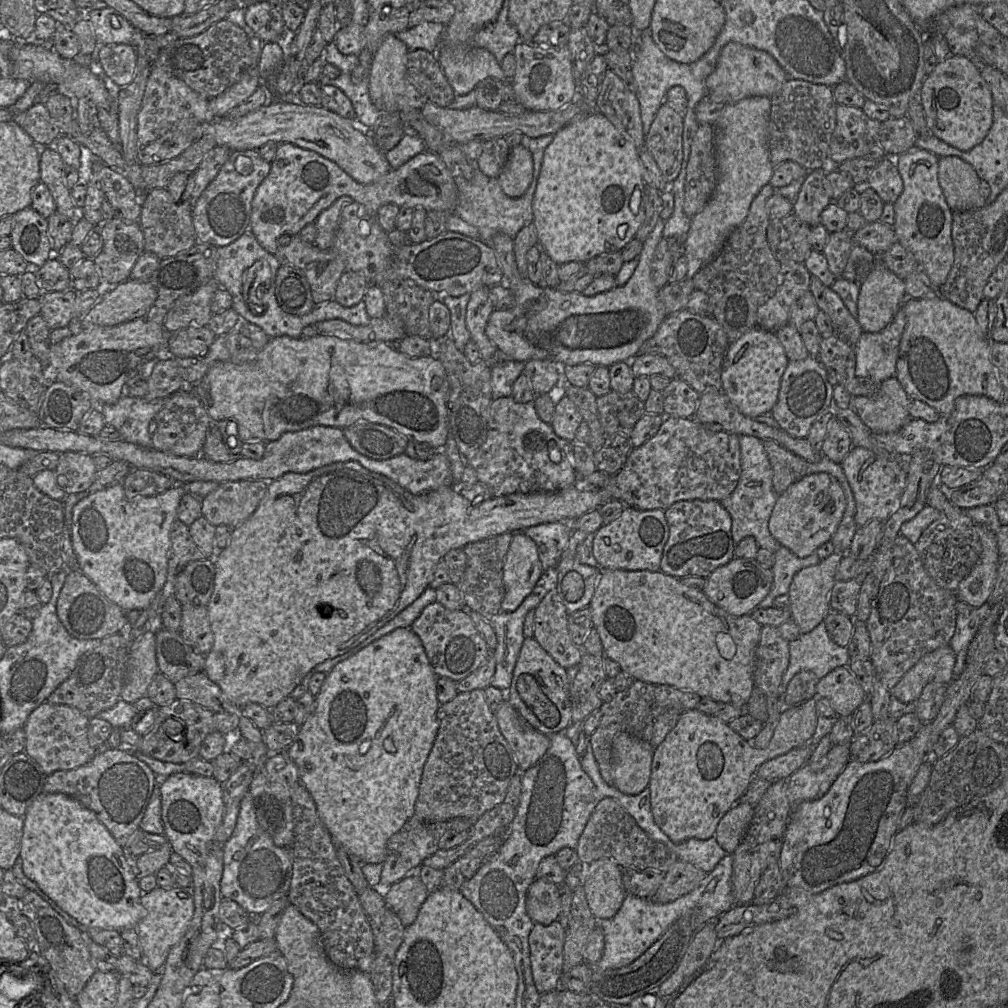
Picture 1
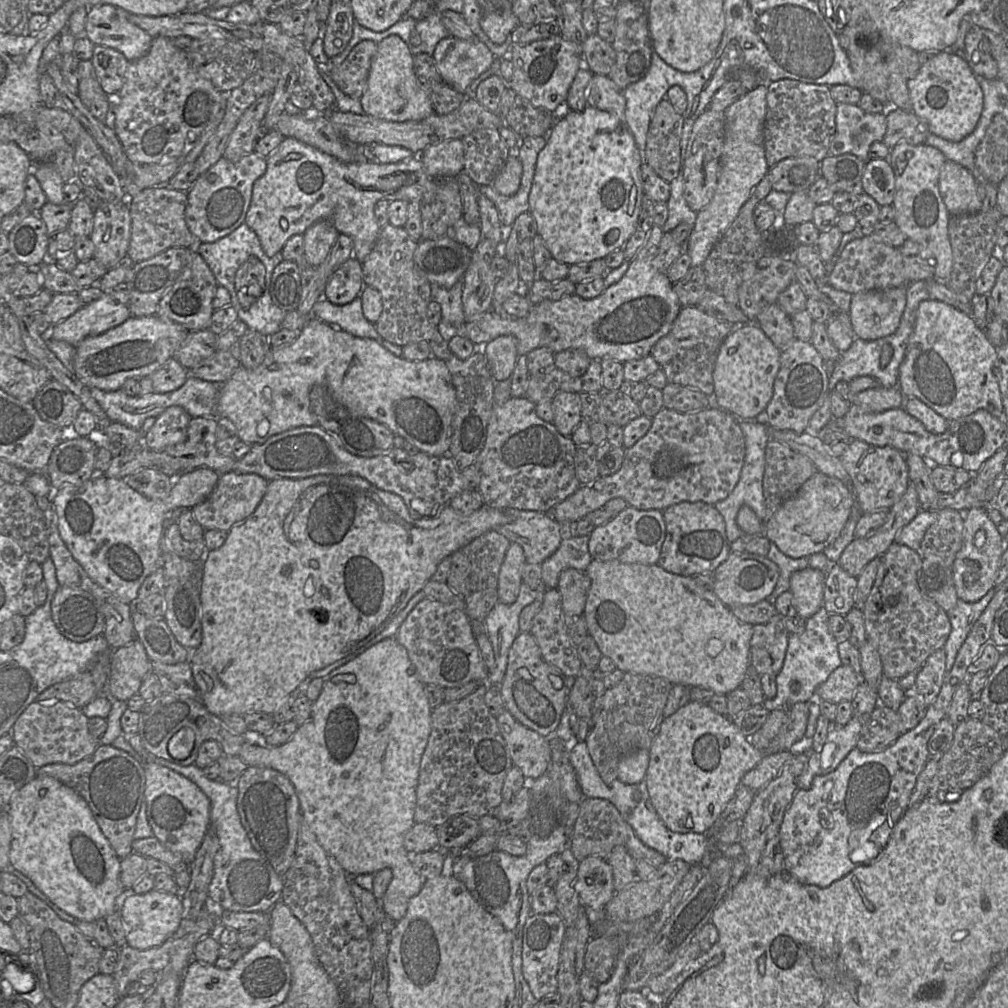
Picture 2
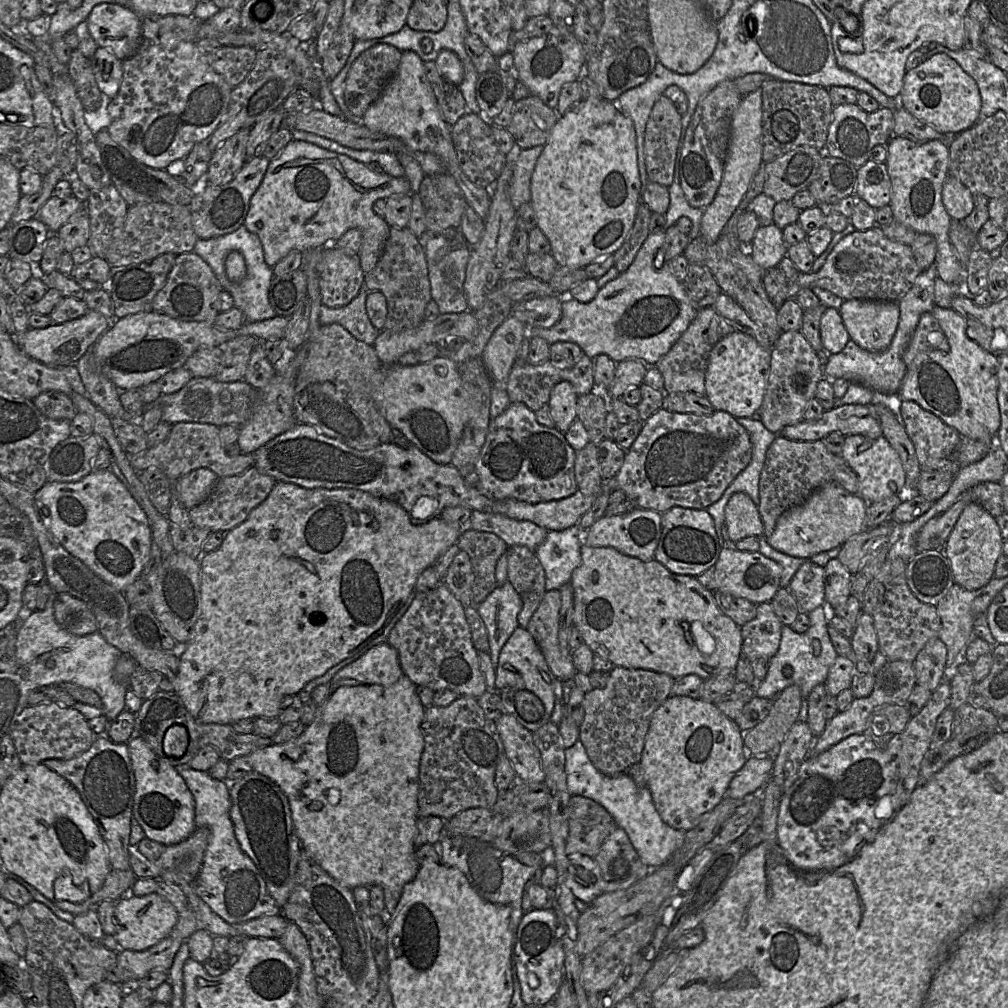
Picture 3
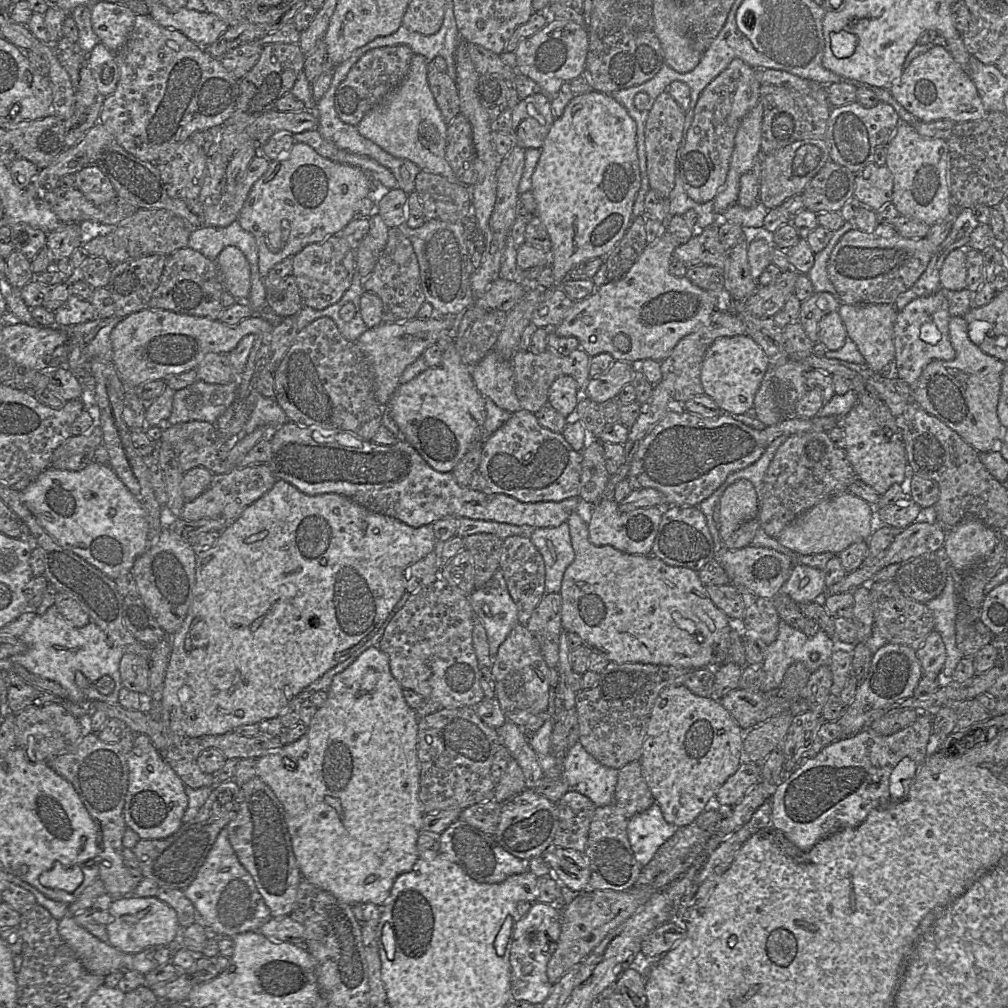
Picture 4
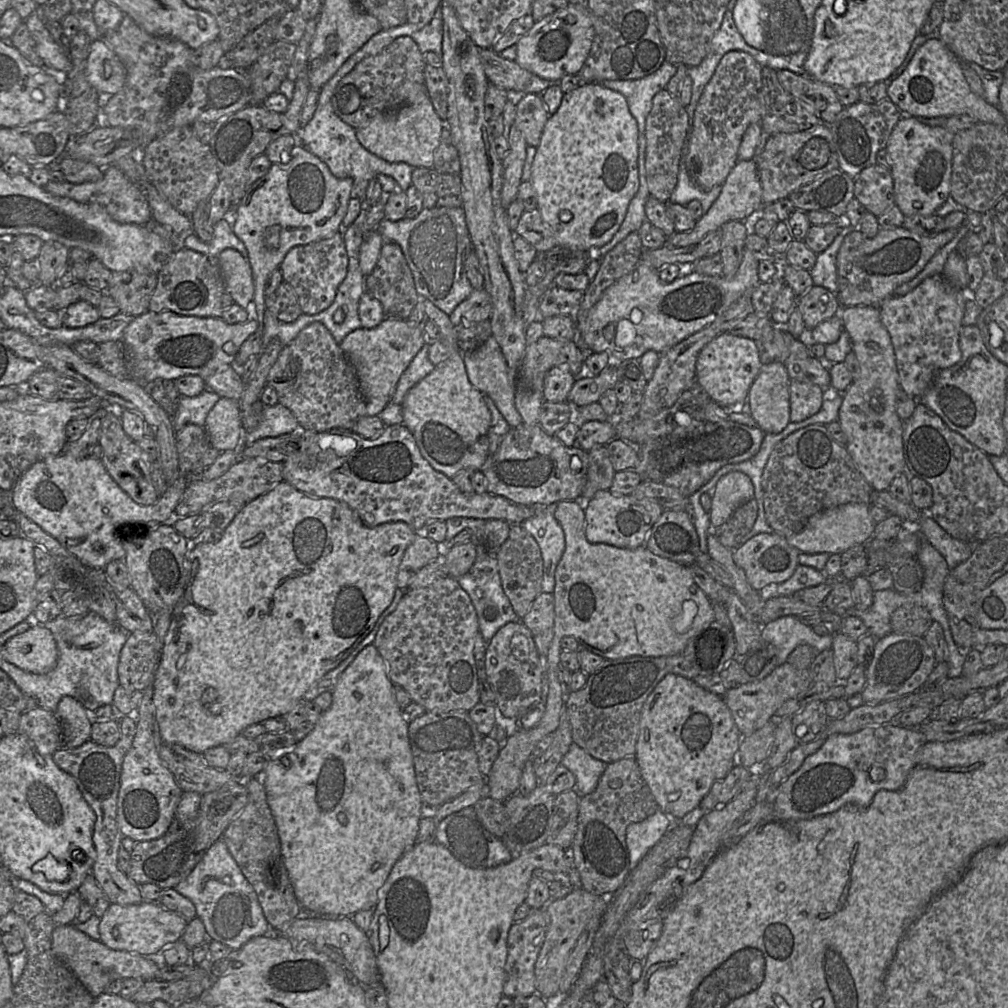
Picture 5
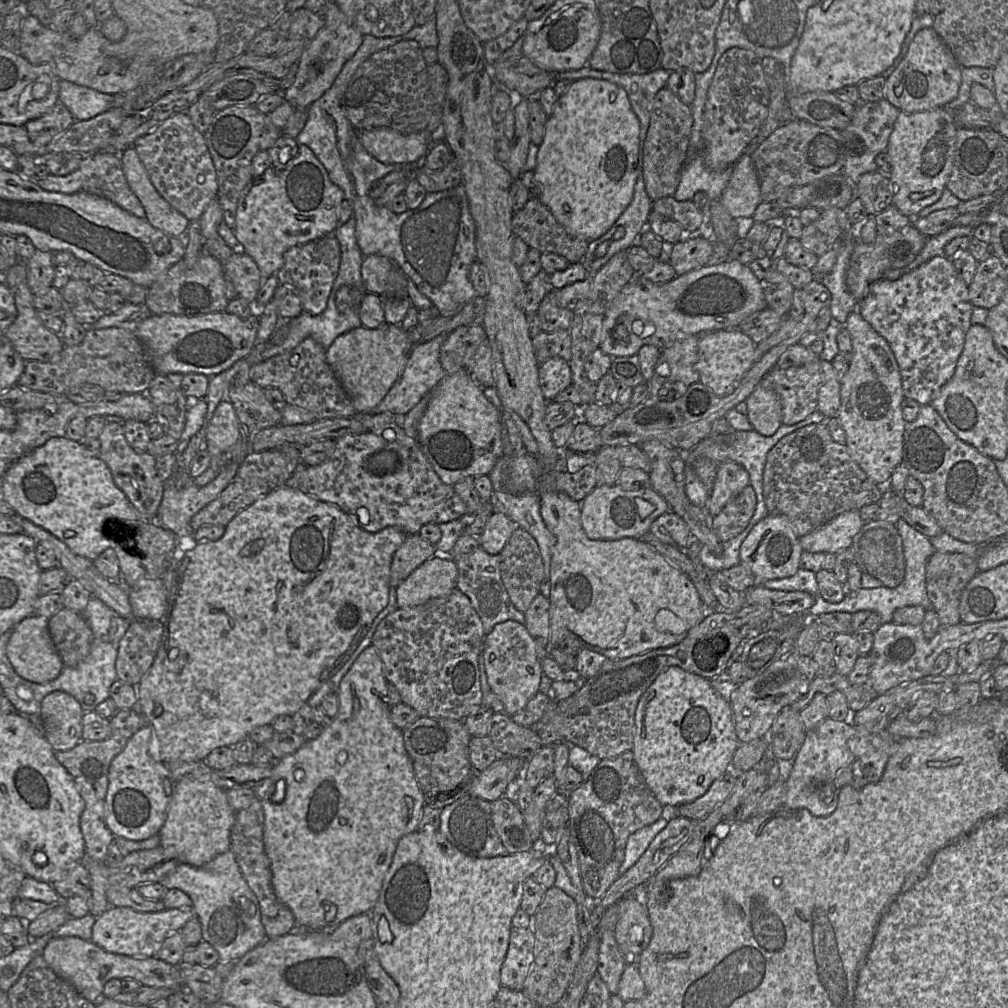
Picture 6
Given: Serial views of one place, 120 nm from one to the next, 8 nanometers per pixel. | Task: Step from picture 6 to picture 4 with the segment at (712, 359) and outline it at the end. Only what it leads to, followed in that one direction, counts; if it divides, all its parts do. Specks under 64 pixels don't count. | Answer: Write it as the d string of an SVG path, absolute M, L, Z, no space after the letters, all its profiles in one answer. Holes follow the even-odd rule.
M748 335L717 338L708 348L701 368L704 394L713 399L723 413L747 414L754 405L763 377L770 367L762 348Z

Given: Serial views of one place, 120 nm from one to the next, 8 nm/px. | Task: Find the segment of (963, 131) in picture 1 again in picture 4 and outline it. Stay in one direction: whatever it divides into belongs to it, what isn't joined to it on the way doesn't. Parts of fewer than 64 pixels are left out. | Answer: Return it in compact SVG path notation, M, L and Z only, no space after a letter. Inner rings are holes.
M939 45L914 58L889 91L904 109L923 122L946 119L962 123L980 120L987 114L970 75L954 60L947 48Z

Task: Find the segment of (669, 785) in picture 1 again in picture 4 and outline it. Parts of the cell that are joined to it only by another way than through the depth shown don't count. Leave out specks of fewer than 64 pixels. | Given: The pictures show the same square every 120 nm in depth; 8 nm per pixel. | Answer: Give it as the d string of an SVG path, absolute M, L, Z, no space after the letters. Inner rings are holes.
M684 685L668 686L660 691L651 709L640 764L642 775L668 823L678 827L688 825L714 804L718 789L744 761L745 732L719 699L697 696Z

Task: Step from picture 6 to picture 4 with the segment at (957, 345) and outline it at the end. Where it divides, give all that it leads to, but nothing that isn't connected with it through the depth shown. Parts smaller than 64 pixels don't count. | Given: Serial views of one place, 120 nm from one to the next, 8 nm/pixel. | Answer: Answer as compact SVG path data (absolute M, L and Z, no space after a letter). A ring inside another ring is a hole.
M940 291L916 298L898 312L893 335L897 378L912 385L931 361L954 359L955 351L950 342L948 328L950 318L948 302Z

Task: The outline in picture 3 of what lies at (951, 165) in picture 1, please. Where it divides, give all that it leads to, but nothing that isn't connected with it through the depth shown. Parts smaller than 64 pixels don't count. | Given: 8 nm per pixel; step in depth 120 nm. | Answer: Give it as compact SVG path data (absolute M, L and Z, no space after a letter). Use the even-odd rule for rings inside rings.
M948 175L943 184L942 202L952 220L963 220L975 207L970 190L951 175Z

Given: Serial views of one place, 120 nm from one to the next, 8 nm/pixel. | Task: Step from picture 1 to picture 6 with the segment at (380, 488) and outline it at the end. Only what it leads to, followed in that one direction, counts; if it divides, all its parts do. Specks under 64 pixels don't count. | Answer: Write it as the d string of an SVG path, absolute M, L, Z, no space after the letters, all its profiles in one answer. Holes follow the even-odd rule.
M283 484L265 496L259 498L246 509L239 512L228 524L225 526L223 536L216 541L198 541L197 544L190 550L185 552L178 552L177 570L174 570L174 581L172 587L167 595L167 608L165 614L161 618L163 624L163 636L150 669L142 677L137 685L138 693L138 710L145 717L147 724L149 724L155 731L160 744L161 761L164 764L169 764L175 761L195 762L203 761L214 749L219 747L234 747L238 742L248 737L249 733L262 725L270 724L280 715L293 715L299 708L307 703L308 698L315 692L324 682L326 682L341 666L347 661L350 655L357 648L362 641L367 631L369 630L373 620L376 616L387 606L390 589L390 568L392 558L395 551L402 545L406 535L397 527L389 526L376 533L370 533L359 527L354 520L338 507L321 501L313 496L308 495L301 489L294 485Z

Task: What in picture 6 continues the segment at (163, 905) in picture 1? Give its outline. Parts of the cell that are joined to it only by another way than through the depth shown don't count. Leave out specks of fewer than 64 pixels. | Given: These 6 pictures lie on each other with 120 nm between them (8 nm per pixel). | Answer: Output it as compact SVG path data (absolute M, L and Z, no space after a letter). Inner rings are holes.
M109 907L97 917L92 928L91 942L107 952L130 957L154 957L165 938L173 933L180 932L184 924L194 916L194 908L170 908L158 912L139 912L129 907Z

